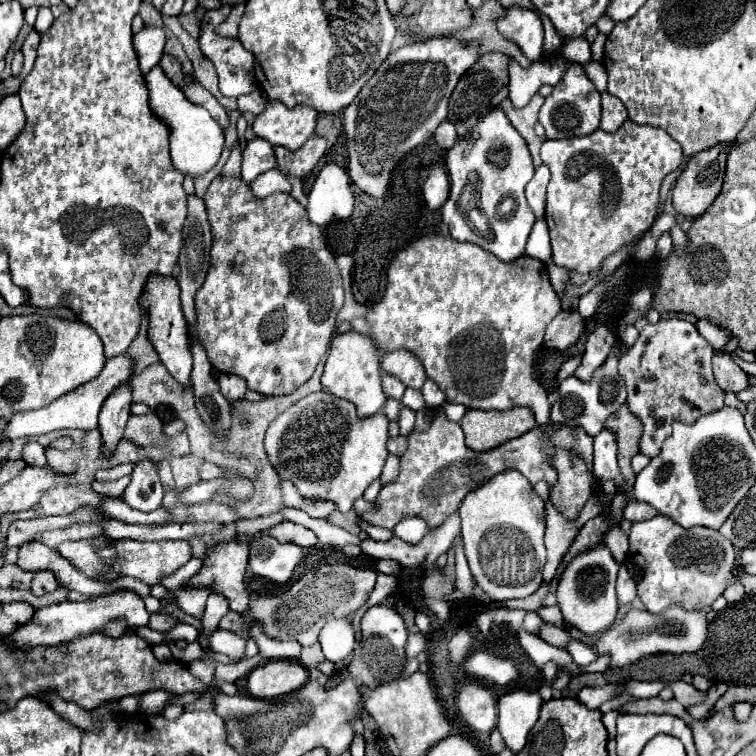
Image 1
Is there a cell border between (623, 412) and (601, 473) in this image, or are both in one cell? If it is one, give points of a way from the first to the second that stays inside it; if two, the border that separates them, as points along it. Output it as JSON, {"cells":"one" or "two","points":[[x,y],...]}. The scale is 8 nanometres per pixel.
{"cells":"two","points":[[605,428],[612,429],[616,433],[618,442],[617,462],[620,473],[623,475],[623,482],[618,485]]}

